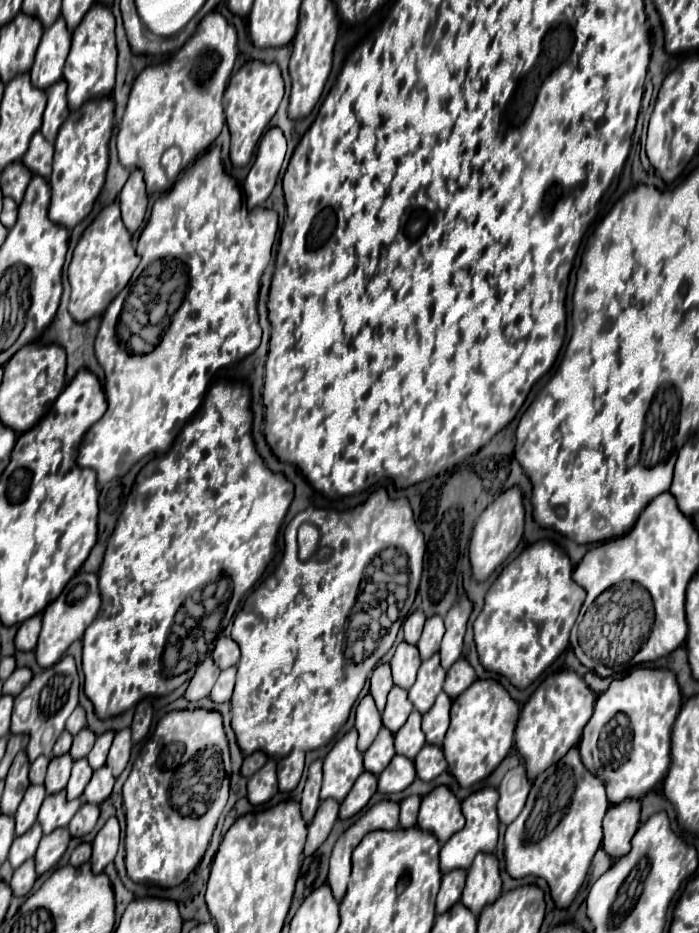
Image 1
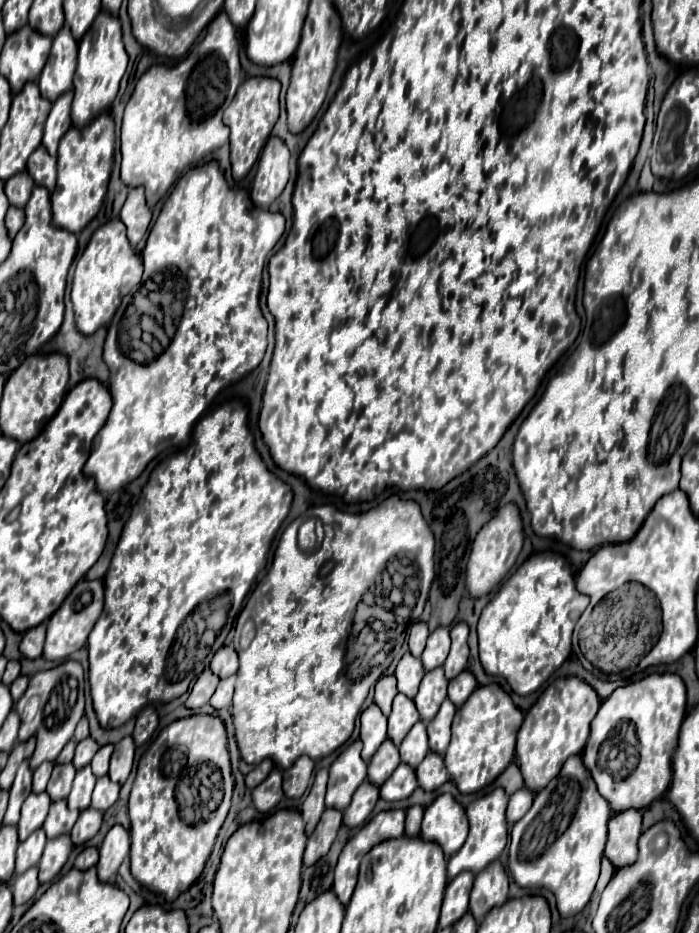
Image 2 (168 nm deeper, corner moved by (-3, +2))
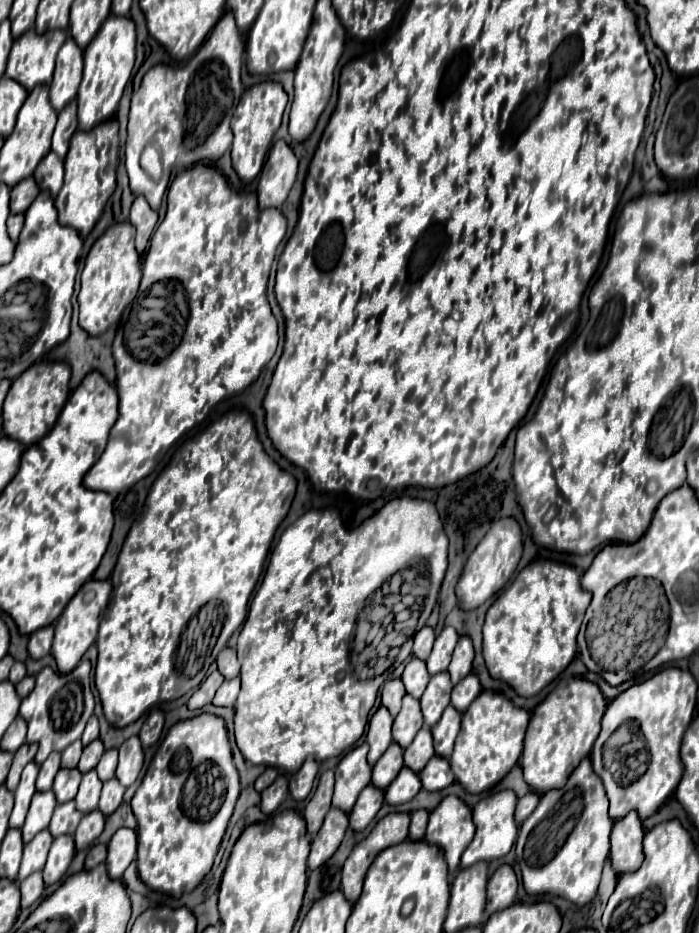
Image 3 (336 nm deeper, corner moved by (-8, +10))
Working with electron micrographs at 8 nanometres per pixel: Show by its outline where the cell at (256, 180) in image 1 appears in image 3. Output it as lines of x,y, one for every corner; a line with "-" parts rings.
277,140
273,148
269,150
267,162
263,164
261,176
259,176
259,210
265,208
281,208
287,200
287,194
295,182
297,176
297,158
291,150
291,146
283,140

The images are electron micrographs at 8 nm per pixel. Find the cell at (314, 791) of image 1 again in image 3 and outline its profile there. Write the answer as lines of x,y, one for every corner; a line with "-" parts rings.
327,770
321,774
319,778
319,784
317,784
317,790
313,794
313,798
309,800
309,804
305,806
305,812
303,812
303,818
307,822
307,834
313,838
321,824
323,824
323,818
325,814
329,812
331,808
331,796
333,796
333,784
335,784
335,778
333,778
333,770

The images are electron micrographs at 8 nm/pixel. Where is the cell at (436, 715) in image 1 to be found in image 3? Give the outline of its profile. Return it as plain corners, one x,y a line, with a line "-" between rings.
447,706
447,710
441,716
441,720
431,728
437,756
441,756
441,758
449,758
451,756
455,738
459,734
459,726
461,726
461,714
453,706

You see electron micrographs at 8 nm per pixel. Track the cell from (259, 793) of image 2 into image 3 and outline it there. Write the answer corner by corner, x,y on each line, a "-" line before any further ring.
277,776
277,780
267,788
267,790
263,790
261,792
261,810
269,816
269,814
273,814
277,808
279,808
279,804
285,800
285,796
287,796
287,778
285,776

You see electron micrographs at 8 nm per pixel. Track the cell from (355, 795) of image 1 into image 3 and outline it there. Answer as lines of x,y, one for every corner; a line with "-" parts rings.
369,784
357,798
355,802
355,808
351,810
349,814
349,826
355,830
355,832
361,832
365,830
373,818
377,816
379,808
383,806
383,790
375,788
373,784

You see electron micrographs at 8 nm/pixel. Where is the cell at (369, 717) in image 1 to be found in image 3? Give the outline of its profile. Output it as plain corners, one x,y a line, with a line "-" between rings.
381,706
373,718
369,720
369,730
367,730
367,744
369,744
369,764
375,766
375,762
381,758
381,754
389,748
393,742
391,738
391,724
393,716
385,706

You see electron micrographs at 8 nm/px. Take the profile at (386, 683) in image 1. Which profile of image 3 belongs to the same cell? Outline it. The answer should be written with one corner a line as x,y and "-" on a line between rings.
399,678
387,680
387,682
383,684
381,702
383,702
383,706
389,710
391,716
397,716
397,714
399,714
399,710
401,710
401,700
403,700
405,694
407,694
407,692
405,692
405,686
403,686
403,682
401,682

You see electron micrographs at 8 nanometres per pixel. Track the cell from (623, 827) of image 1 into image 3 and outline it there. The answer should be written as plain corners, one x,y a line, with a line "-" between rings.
635,812
627,814
625,818
617,820
615,826
613,826
613,832
611,832
611,864
615,866
615,874
627,874
627,872
635,872
641,862
643,862
643,826
641,826
641,820

